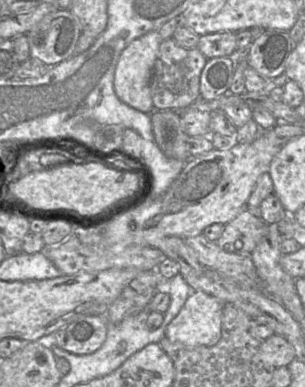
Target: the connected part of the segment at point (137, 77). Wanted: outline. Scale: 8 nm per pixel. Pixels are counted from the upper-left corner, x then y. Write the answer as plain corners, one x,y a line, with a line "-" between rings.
150,31
134,39
122,51
115,69
114,91
116,96
130,107
148,114
155,110
150,93
150,81
161,41
158,31

